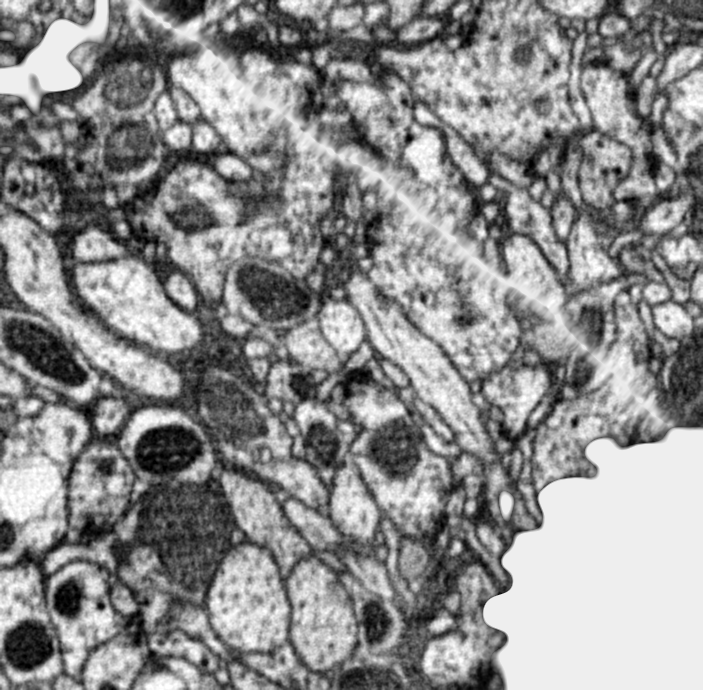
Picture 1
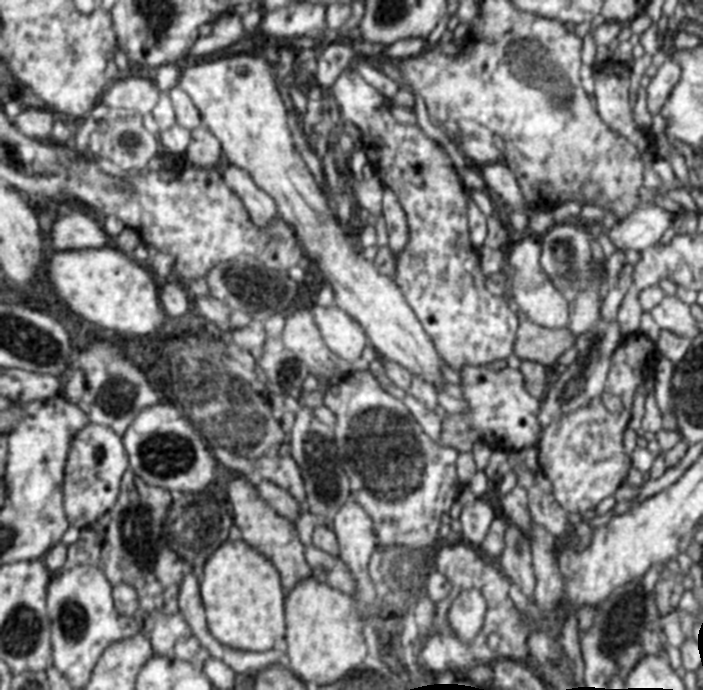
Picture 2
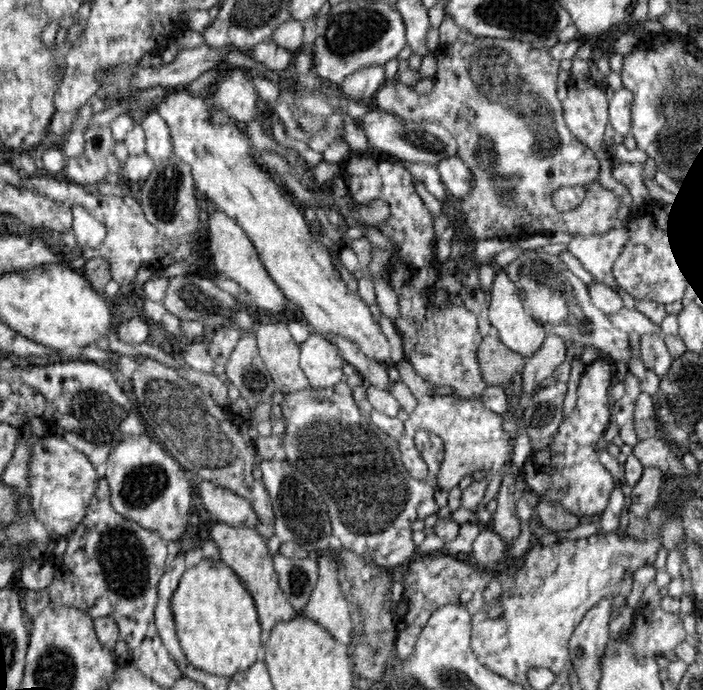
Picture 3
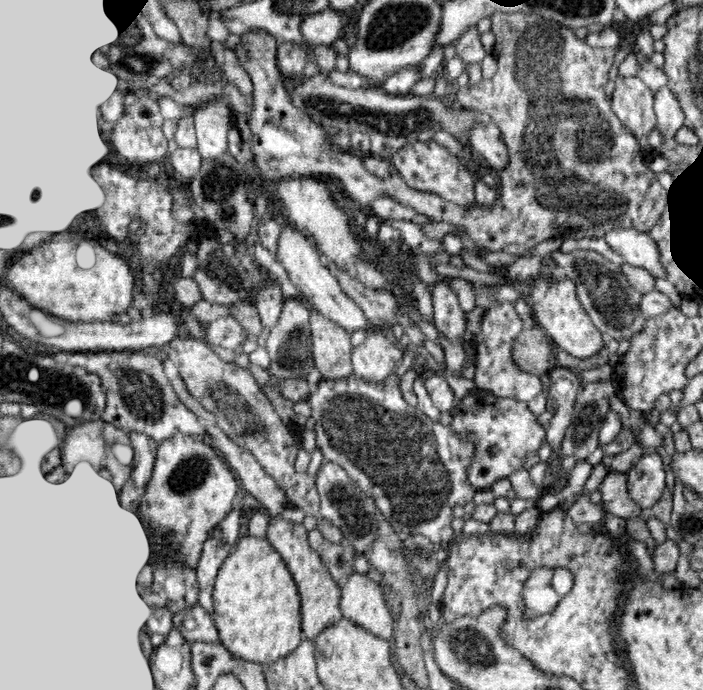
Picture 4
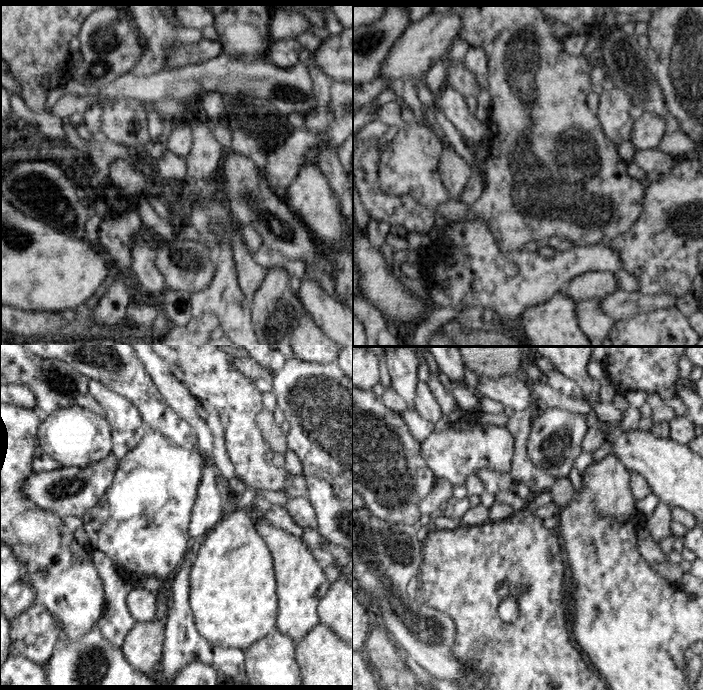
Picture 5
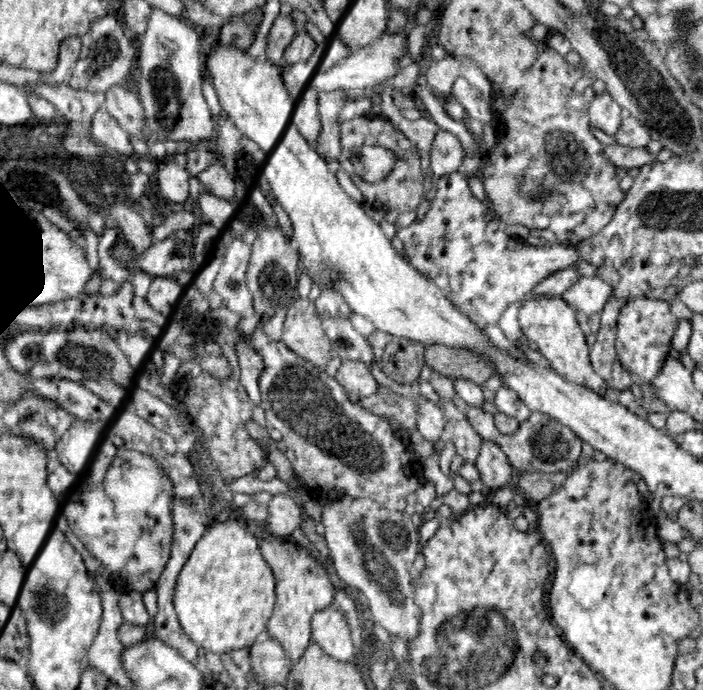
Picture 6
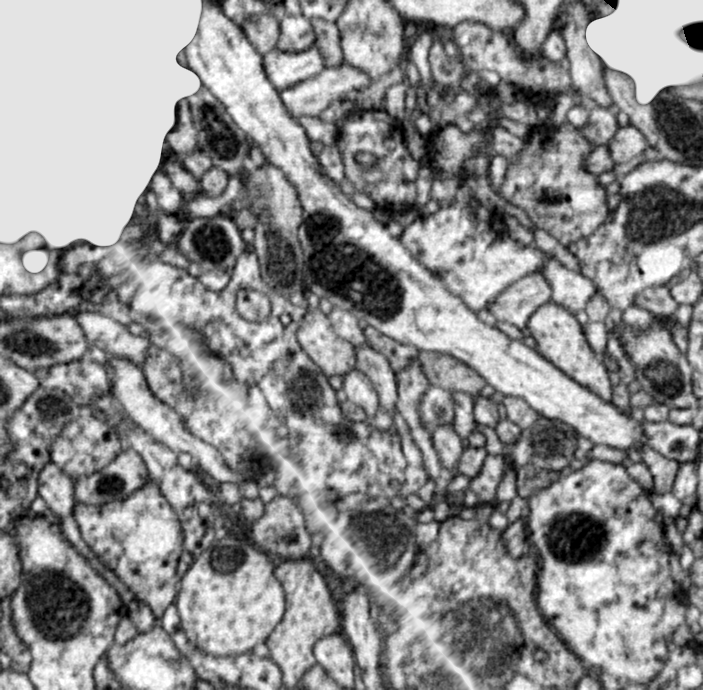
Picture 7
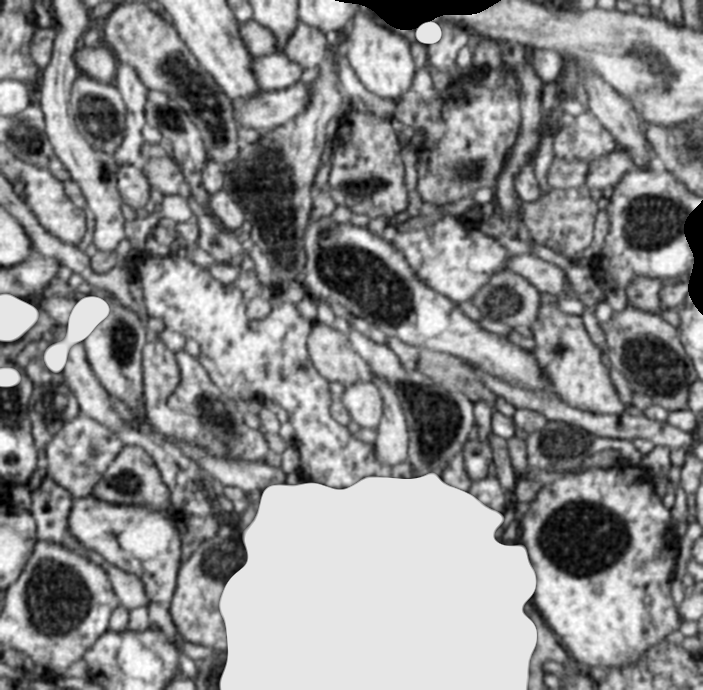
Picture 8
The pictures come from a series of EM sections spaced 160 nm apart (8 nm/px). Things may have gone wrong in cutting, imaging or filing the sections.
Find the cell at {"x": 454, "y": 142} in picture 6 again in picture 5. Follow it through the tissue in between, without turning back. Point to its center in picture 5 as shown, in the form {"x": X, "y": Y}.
{"x": 456, "y": 173}

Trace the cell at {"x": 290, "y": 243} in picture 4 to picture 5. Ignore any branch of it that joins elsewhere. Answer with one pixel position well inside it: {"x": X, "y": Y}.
{"x": 341, "y": 324}

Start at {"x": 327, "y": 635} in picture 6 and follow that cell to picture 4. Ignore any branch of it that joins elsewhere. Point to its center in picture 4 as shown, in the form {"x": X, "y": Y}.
{"x": 363, "y": 601}

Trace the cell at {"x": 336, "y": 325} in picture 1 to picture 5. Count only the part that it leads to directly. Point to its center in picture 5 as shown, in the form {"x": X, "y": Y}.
{"x": 359, "y": 366}

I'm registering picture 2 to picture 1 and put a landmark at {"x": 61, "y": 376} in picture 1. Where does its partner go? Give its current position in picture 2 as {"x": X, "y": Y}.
{"x": 58, "y": 374}

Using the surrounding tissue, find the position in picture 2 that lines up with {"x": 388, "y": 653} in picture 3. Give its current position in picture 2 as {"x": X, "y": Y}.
{"x": 408, "y": 635}

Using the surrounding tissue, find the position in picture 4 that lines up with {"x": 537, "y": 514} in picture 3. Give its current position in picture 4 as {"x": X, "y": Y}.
{"x": 583, "y": 503}

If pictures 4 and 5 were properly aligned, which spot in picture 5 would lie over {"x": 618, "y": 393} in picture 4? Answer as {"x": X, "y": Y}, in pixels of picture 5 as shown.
{"x": 599, "y": 393}

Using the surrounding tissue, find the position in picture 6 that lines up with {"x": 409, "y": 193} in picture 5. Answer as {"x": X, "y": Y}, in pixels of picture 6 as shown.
{"x": 399, "y": 181}

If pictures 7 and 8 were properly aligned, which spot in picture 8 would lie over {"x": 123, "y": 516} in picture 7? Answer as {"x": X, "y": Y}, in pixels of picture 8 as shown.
{"x": 120, "y": 513}

